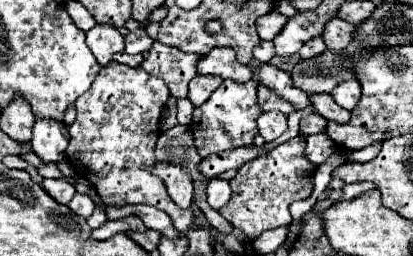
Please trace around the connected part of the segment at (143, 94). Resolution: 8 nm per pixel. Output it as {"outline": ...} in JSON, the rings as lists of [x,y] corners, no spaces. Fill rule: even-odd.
{"outline":[[[117,62],[101,68],[91,88],[77,98],[77,118],[69,126],[69,148],[67,160],[75,174],[89,182],[103,204],[125,206],[125,204],[149,204],[169,214],[173,228],[187,232],[195,226],[193,210],[179,208],[167,194],[161,178],[153,176],[155,144],[159,138],[159,118],[167,104],[169,90],[161,78],[151,76],[143,68],[129,68]]]}

